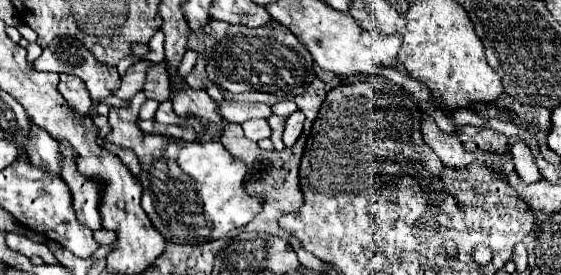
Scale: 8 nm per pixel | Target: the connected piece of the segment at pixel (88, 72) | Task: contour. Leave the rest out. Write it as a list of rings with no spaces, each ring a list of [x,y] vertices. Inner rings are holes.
[[[62,37],[62,41],[52,41],[42,55],[34,61],[36,71],[54,71],[54,73],[74,73],[80,77],[92,101],[112,95],[120,85],[120,75],[108,65],[98,65],[94,53],[90,53],[82,43]]]

